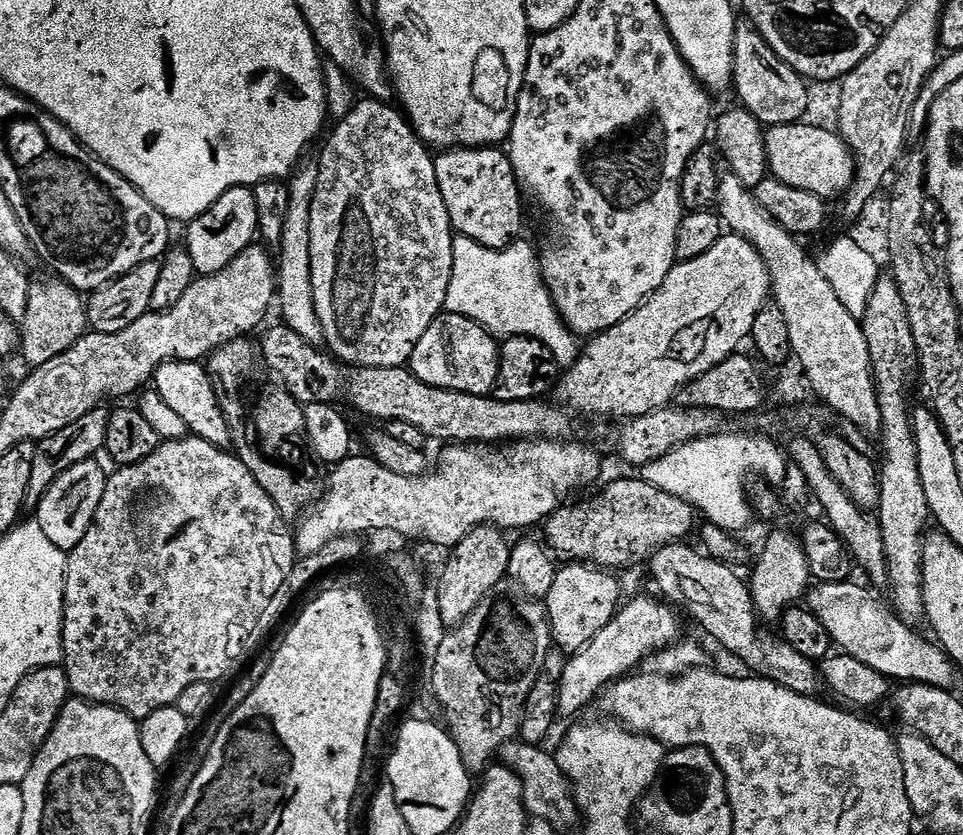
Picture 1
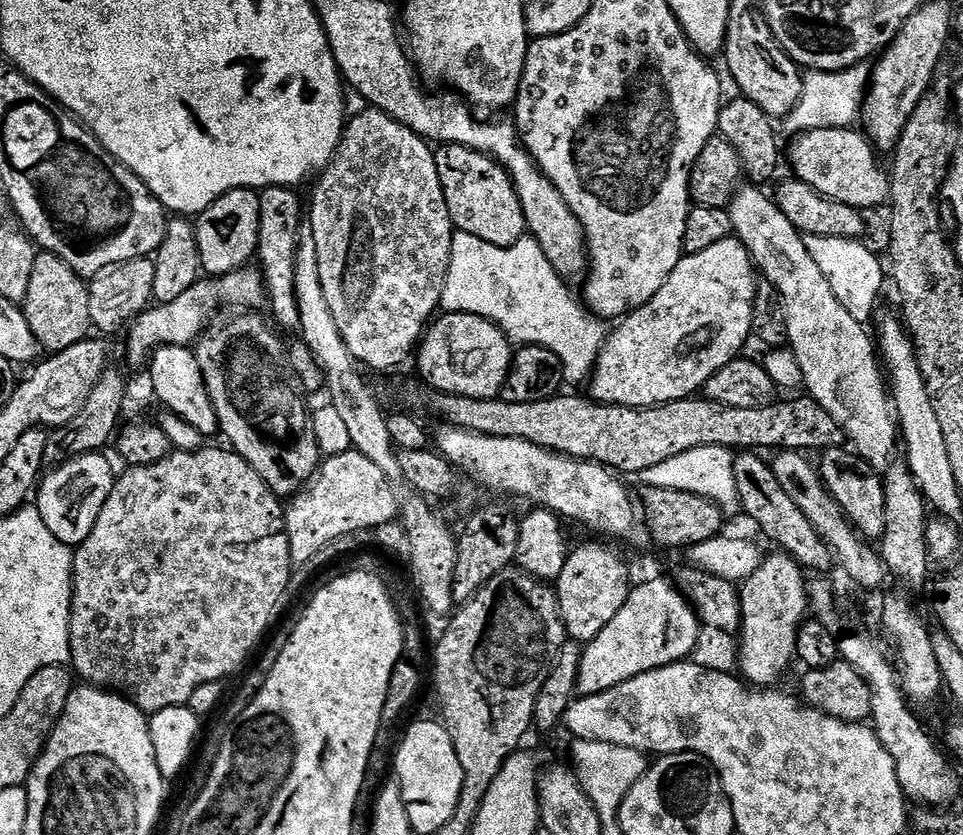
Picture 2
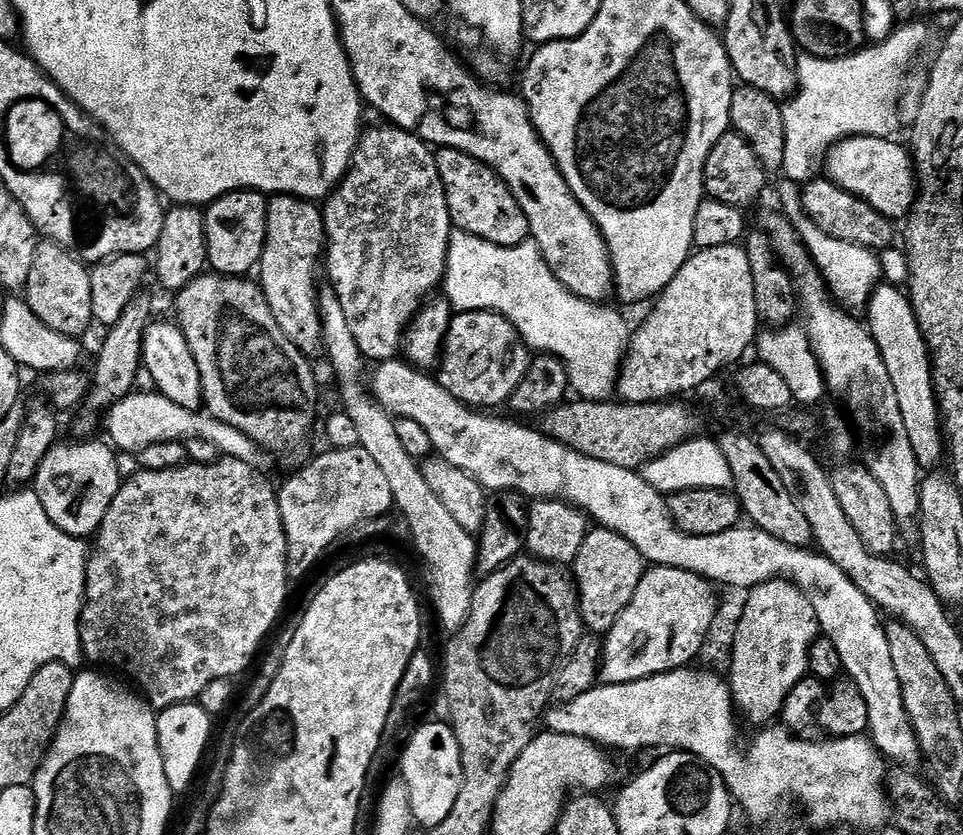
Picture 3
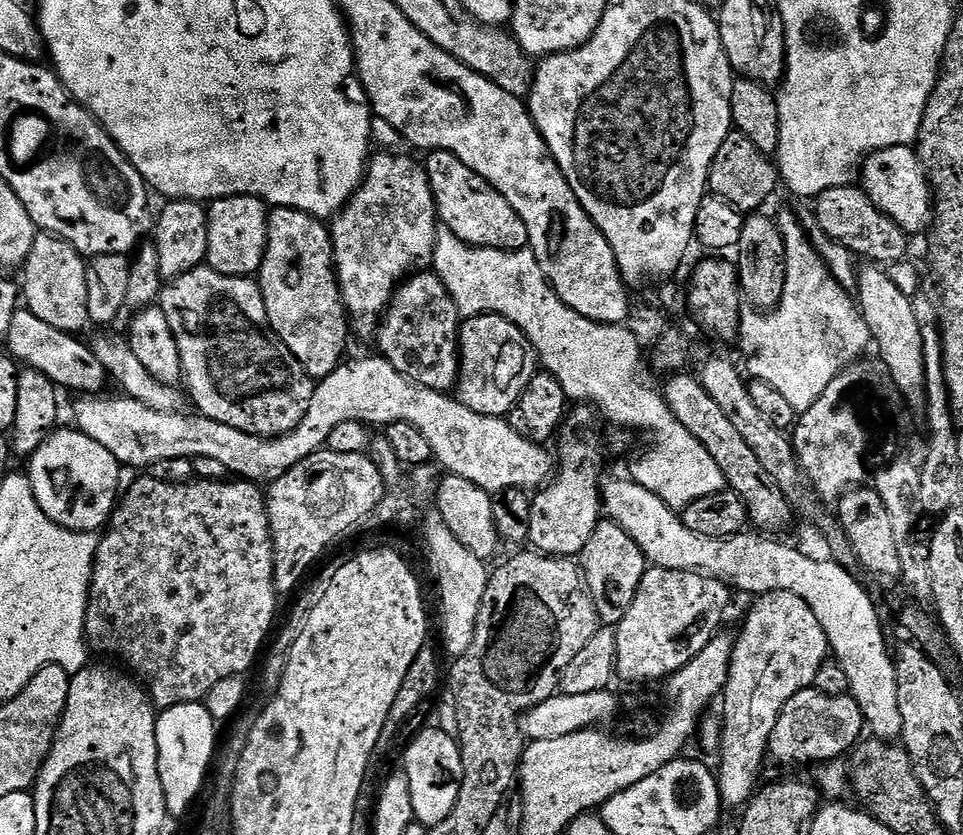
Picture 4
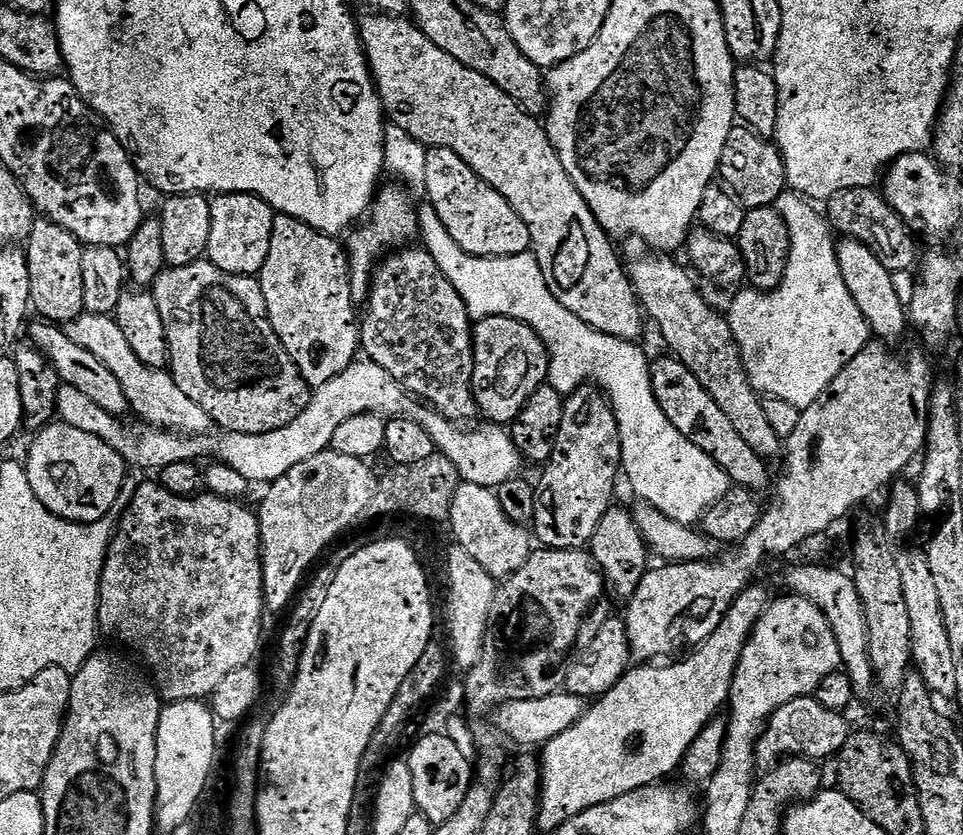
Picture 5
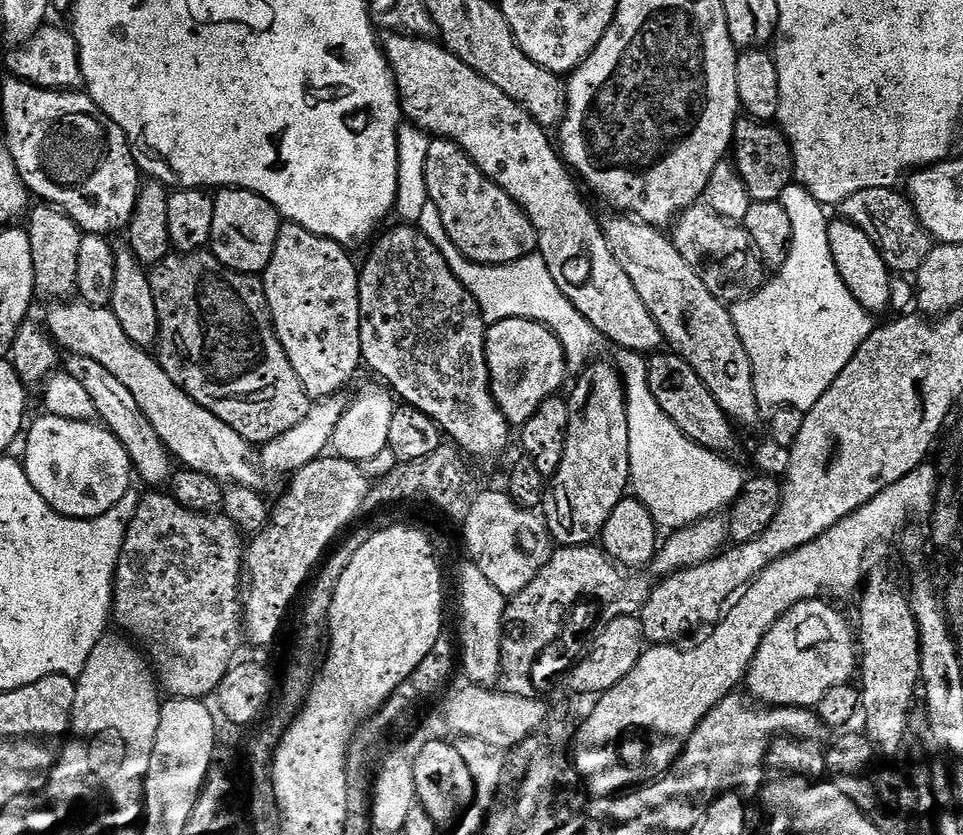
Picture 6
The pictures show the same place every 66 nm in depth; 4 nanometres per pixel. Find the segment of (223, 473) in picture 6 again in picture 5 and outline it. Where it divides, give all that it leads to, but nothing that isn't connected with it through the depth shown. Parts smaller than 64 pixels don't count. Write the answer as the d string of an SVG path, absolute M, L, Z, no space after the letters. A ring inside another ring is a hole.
M85 312L76 320L66 325L66 331L78 346L90 350L94 358L98 358L122 382L122 390L128 399L129 409L137 412L139 419L152 424L155 428L167 428L169 432L179 432L185 436L203 436L213 431L212 419L193 402L187 394L174 382L171 371L164 368L151 368L130 350L130 342L126 342L126 334L116 324L112 316L99 316L93 312Z

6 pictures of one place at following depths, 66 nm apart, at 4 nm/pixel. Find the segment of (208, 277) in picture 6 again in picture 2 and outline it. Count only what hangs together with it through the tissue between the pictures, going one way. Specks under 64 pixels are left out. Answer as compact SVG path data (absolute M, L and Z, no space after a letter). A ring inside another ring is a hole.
M236 314L233 316L236 317L234 317L233 320L226 321L225 324L218 325L219 323L217 323L215 326L209 327L204 335L200 337L194 348L196 357L198 358L198 366L202 366L202 374L204 375L206 388L210 394L210 400L214 402L219 431L222 433L222 436L224 432L225 438L229 440L227 443L230 445L231 451L237 452L238 455L240 455L241 458L243 458L244 461L260 475L262 482L266 482L266 486L275 496L291 498L311 481L322 463L322 453L318 446L318 442L314 438L314 430L312 429L310 408L307 408L307 406L304 405L305 393L302 391L300 376L292 368L290 352L286 347L286 344L284 348L283 342L272 333L273 325L271 323L268 325L267 322L260 317L260 314Z

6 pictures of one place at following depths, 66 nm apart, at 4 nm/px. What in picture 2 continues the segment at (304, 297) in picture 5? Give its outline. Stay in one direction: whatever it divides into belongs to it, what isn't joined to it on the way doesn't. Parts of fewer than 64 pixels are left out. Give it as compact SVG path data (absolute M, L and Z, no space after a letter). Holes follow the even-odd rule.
M282 186L259 189L260 198L260 247L258 264L264 274L267 299L276 315L275 323L284 328L299 329L300 315L294 286L296 251L300 245L300 229L306 220L306 204L300 201L299 191Z

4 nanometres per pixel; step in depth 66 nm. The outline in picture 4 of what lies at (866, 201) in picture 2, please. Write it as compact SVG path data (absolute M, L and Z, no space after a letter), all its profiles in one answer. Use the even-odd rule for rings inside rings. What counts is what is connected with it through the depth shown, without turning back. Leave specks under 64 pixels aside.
M903 144L873 152L863 161L858 180L870 202L874 202L874 206L878 206L878 210L889 216L903 232L924 234L931 229L934 219L932 187L928 184L915 147Z

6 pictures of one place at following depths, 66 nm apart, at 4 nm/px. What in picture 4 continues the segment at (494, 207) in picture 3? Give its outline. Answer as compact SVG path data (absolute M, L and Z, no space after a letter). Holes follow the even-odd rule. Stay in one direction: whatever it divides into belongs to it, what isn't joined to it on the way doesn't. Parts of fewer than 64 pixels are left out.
M429 152L426 167L439 223L449 228L462 243L473 248L501 248L504 252L528 248L526 222L522 222L514 206L510 206L486 178L474 174L466 162L454 158L449 152Z

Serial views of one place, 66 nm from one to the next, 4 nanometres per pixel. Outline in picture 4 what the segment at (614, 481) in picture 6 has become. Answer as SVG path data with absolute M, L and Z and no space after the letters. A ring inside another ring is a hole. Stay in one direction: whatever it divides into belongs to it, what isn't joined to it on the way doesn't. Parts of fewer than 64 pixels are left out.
M586 404L577 405L569 411L566 429L558 438L557 470L553 480L533 495L528 540L535 551L544 555L569 558L580 555L602 518L604 456L595 434L591 432L593 413L595 411Z

